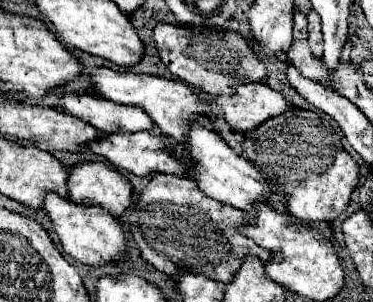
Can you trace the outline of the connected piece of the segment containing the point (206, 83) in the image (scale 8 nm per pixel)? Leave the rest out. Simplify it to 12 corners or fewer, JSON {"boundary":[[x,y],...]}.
{"boundary":[[160,22],[154,44],[174,76],[208,94],[262,82],[266,66],[232,30],[208,46]]}

